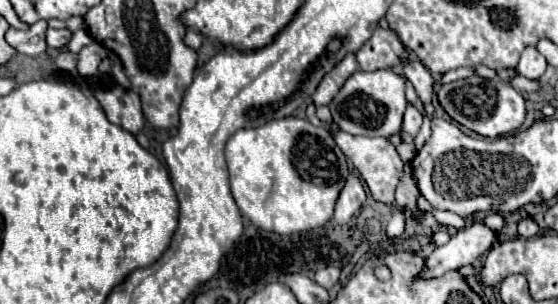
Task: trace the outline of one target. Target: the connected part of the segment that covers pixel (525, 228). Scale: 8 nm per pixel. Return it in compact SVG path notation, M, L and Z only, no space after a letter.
M531 217L523 218L518 222L518 234L524 238L536 236L539 230L539 226Z

